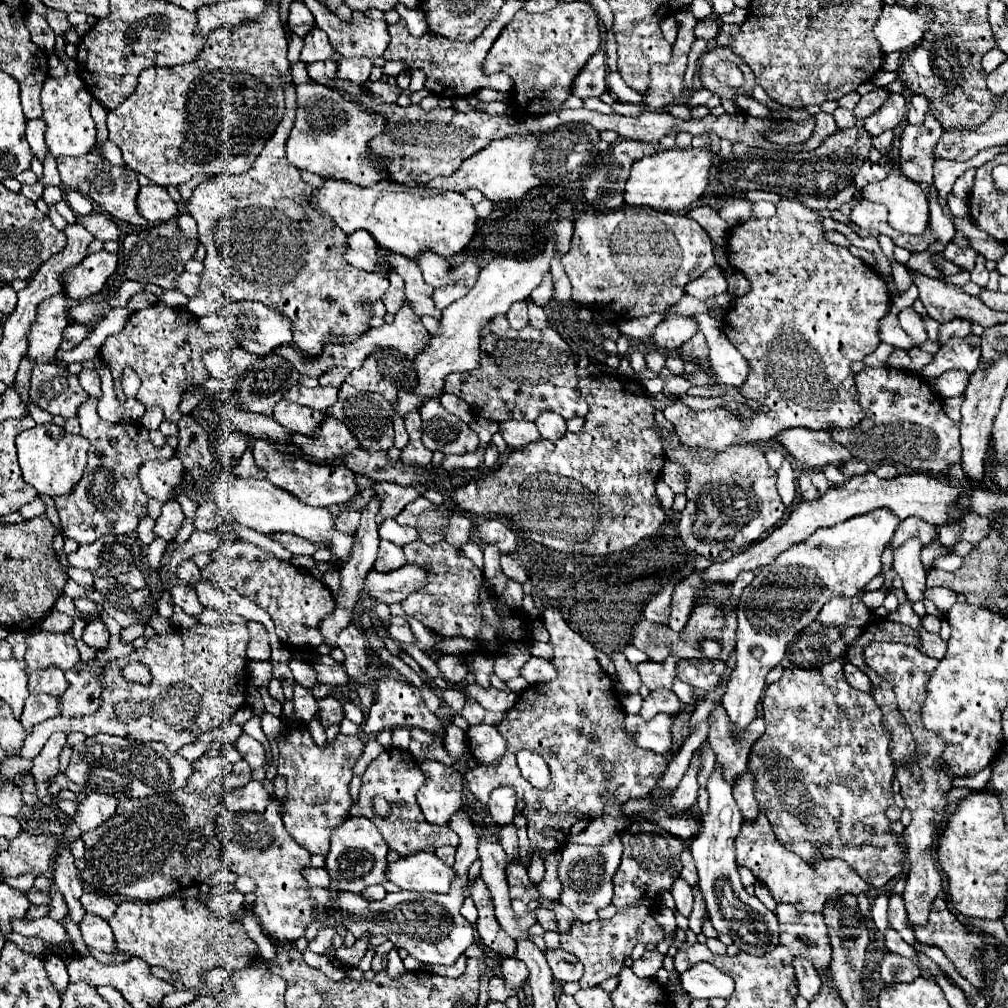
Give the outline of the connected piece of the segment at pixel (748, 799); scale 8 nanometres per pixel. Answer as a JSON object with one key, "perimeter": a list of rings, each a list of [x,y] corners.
{"perimeter":[[[746,770],[746,774],[734,784],[734,800],[742,812],[742,816],[750,822],[754,822],[758,818],[758,802],[754,798],[754,782],[752,782],[752,774],[750,770]]]}

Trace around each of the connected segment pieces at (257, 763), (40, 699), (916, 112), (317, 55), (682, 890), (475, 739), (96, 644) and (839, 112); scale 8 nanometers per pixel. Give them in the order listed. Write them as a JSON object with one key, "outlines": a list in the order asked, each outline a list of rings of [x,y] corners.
{"outlines":[[[[242,734],[236,742],[238,746],[238,752],[242,754],[242,758],[252,766],[252,768],[262,768],[264,764],[264,748],[258,740],[254,740],[252,736],[248,734]]],[[[30,694],[20,722],[26,733],[29,733],[38,722],[42,722],[50,716],[58,716],[58,698],[46,696],[46,694]]],[[[914,94],[908,106],[906,120],[908,124],[922,124],[924,116],[930,112],[930,100],[924,94]]],[[[314,26],[306,36],[304,36],[304,48],[300,54],[300,60],[306,64],[318,62],[318,60],[328,60],[334,56],[334,48],[330,46],[330,40],[324,30]]],[[[678,878],[672,886],[672,896],[674,896],[674,902],[676,902],[676,908],[682,916],[690,916],[692,912],[692,902],[694,902],[694,896],[692,896],[692,888],[688,886],[686,880]]],[[[476,724],[468,728],[466,736],[468,736],[468,748],[472,756],[478,758],[478,762],[482,762],[484,766],[498,762],[506,750],[506,742],[498,734],[496,726]]],[[[94,620],[94,622],[88,622],[86,628],[84,628],[84,634],[82,634],[82,640],[94,648],[94,650],[104,650],[108,646],[108,628],[104,622],[100,620]]],[[[836,108],[834,118],[836,118],[838,128],[852,128],[856,124],[856,118],[854,118],[852,110],[848,110],[848,108]]]]}

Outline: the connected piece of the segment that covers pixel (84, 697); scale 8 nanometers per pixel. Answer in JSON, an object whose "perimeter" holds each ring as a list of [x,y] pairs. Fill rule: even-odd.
{"perimeter":[[[94,658],[92,662],[82,662],[80,666],[66,672],[68,690],[60,696],[60,716],[76,718],[94,714],[98,710],[98,698],[102,690],[98,686],[98,678],[106,666],[108,664],[102,664]]]}

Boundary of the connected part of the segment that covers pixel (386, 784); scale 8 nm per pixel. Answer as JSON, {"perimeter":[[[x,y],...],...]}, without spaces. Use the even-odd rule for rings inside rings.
{"perimeter":[[[384,750],[376,760],[370,762],[368,770],[362,776],[362,790],[360,790],[360,800],[350,808],[352,816],[364,816],[376,824],[384,840],[392,850],[396,850],[400,856],[408,854],[408,846],[458,846],[458,836],[444,826],[432,826],[422,818],[422,810],[416,802],[416,792],[424,784],[426,776],[418,768],[416,758],[408,750]],[[376,796],[382,796],[390,804],[390,814],[388,816],[378,816],[372,808],[372,800]]]}

